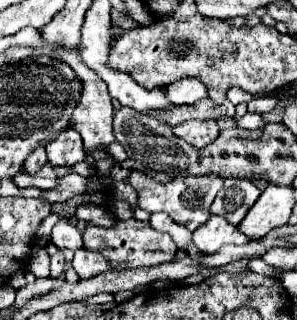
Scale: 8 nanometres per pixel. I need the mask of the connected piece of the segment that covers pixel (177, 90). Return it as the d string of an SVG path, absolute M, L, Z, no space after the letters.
M182 79L182 81L166 87L166 97L176 107L194 105L206 97L206 87L202 87L202 83L198 83L198 79Z

